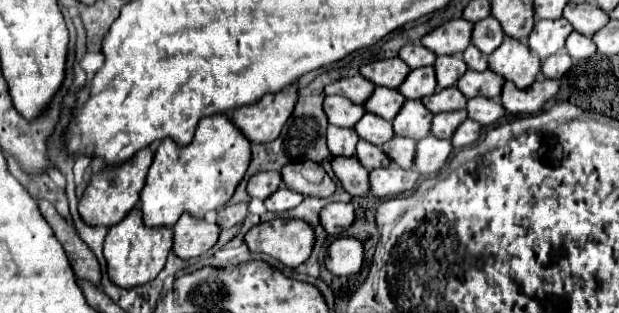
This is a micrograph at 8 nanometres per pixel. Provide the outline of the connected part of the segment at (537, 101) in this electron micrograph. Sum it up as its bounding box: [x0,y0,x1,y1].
[502,80,558,114]

